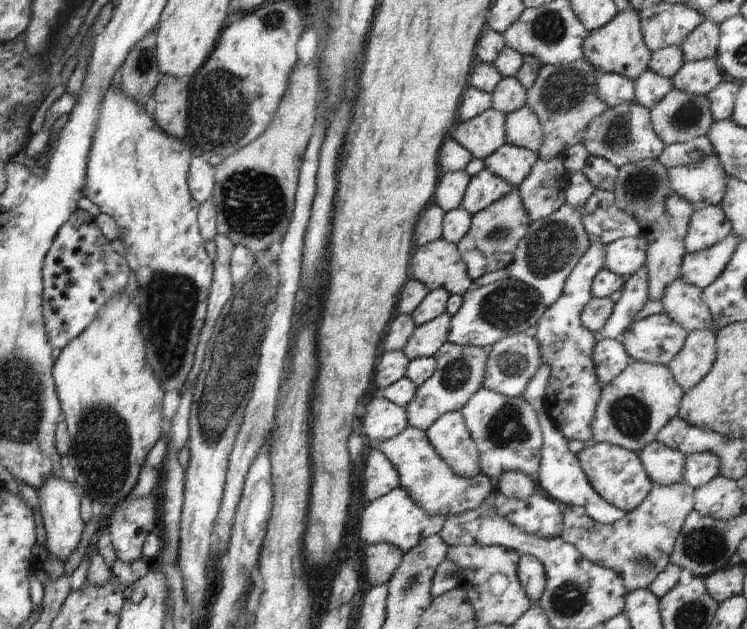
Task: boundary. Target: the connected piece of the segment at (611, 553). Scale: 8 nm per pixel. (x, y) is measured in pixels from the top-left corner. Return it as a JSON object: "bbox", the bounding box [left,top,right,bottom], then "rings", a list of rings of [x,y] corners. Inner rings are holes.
{"bbox":[560,481,693,593],"rings":[[[686,481],[672,486],[653,485],[644,502],[634,510],[627,512],[622,520],[618,520],[614,524],[605,525],[594,520],[586,516],[586,513],[578,506],[563,507],[564,530],[560,537],[568,544],[573,544],[586,560],[617,572],[618,576],[621,576],[627,592],[630,593],[636,589],[647,589],[656,580],[658,574],[668,566],[676,537],[680,534],[686,517],[693,509],[693,488]]]}

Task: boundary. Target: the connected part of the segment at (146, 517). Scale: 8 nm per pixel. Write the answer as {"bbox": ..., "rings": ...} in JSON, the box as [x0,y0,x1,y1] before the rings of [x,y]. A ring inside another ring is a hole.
{"bbox":[108,491,158,562],"rings":[[[156,491],[146,496],[130,494],[108,512],[110,538],[118,560],[132,562],[142,557],[143,544],[158,518],[156,495]]]}

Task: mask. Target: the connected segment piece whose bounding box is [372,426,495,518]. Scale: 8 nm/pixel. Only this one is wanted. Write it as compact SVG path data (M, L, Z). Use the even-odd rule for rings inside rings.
M407 426L388 440L376 441L372 445L392 462L396 468L400 488L430 516L458 516L462 512L478 508L494 492L495 482L486 476L460 478L440 456L426 436L425 430Z

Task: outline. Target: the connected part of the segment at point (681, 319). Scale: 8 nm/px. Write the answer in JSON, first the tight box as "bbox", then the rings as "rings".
{"bbox":[663,277,715,332],"rings":[[[678,277],[664,290],[663,310],[686,332],[715,328],[715,323],[707,304],[703,301],[702,289],[686,284]]]}

